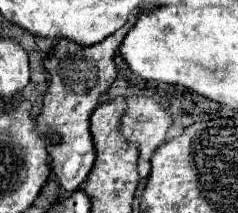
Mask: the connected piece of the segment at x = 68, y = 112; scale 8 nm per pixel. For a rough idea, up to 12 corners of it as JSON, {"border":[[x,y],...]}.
{"border":[[132,20],[100,44],[60,40],[38,130],[70,194],[94,164],[90,114]]}

